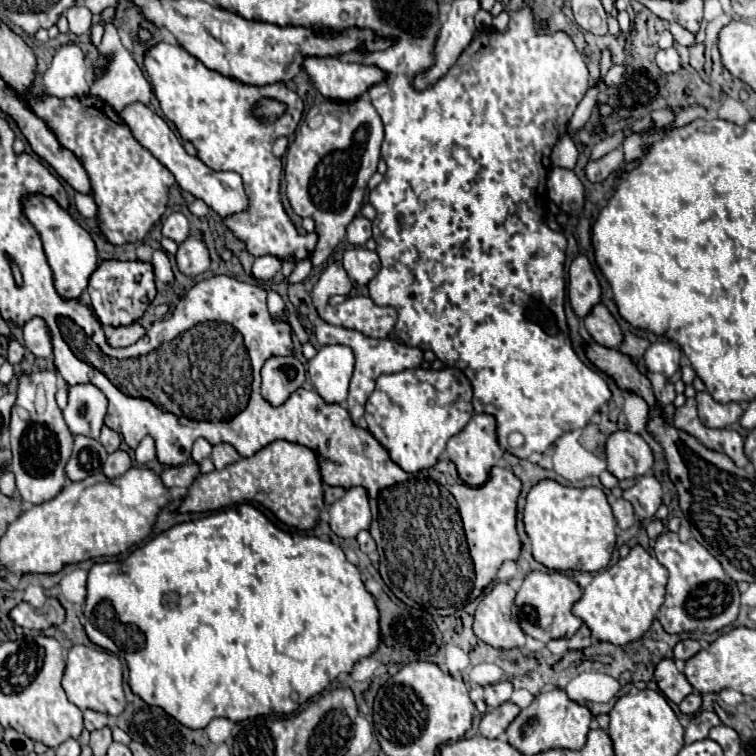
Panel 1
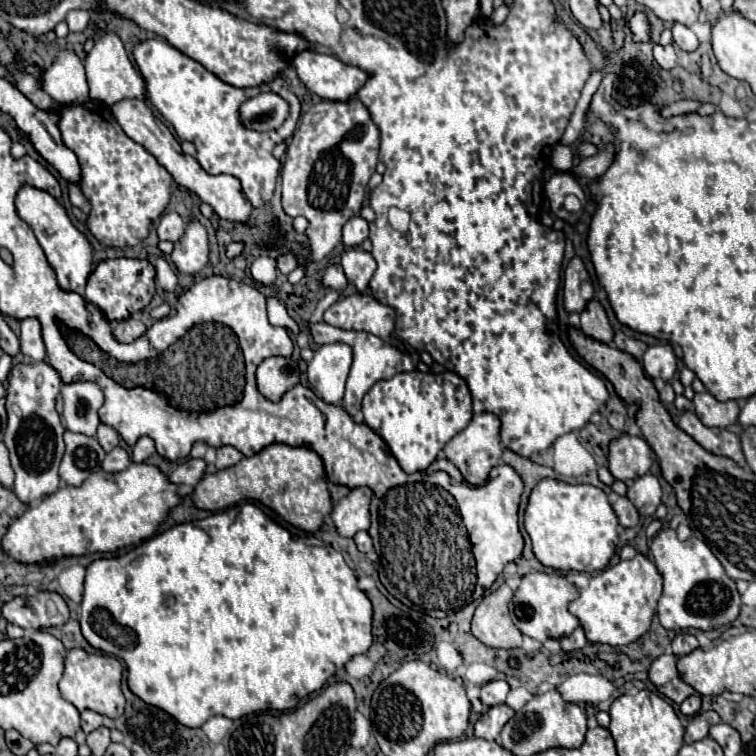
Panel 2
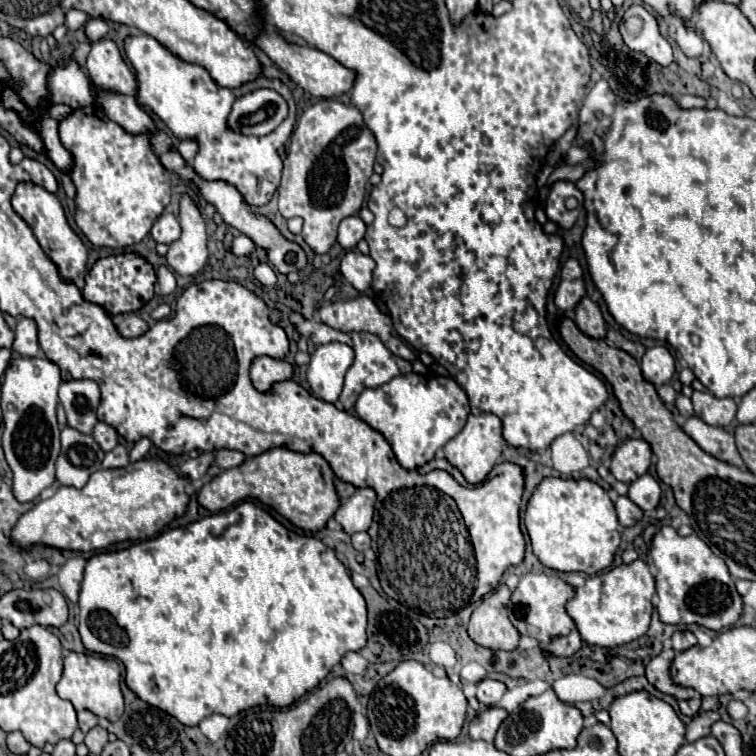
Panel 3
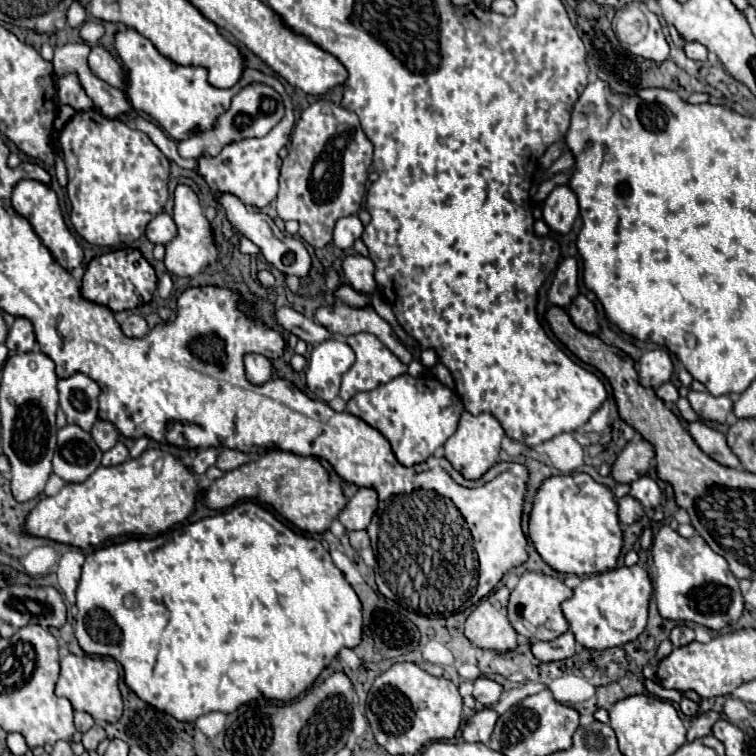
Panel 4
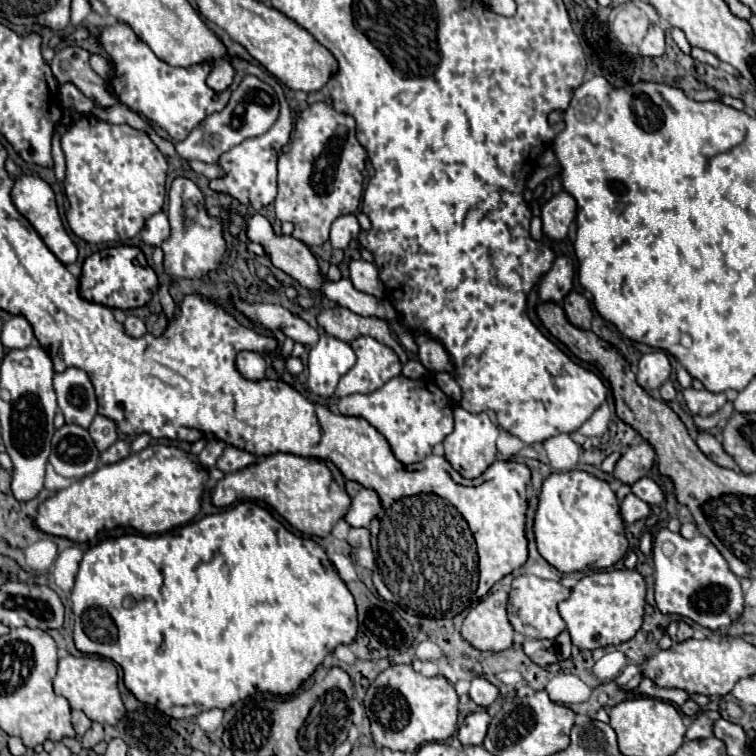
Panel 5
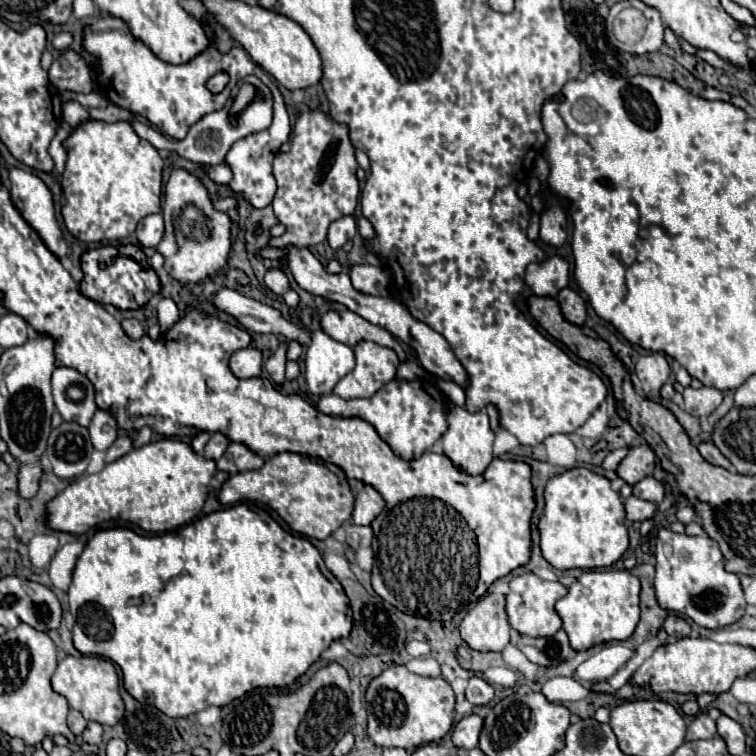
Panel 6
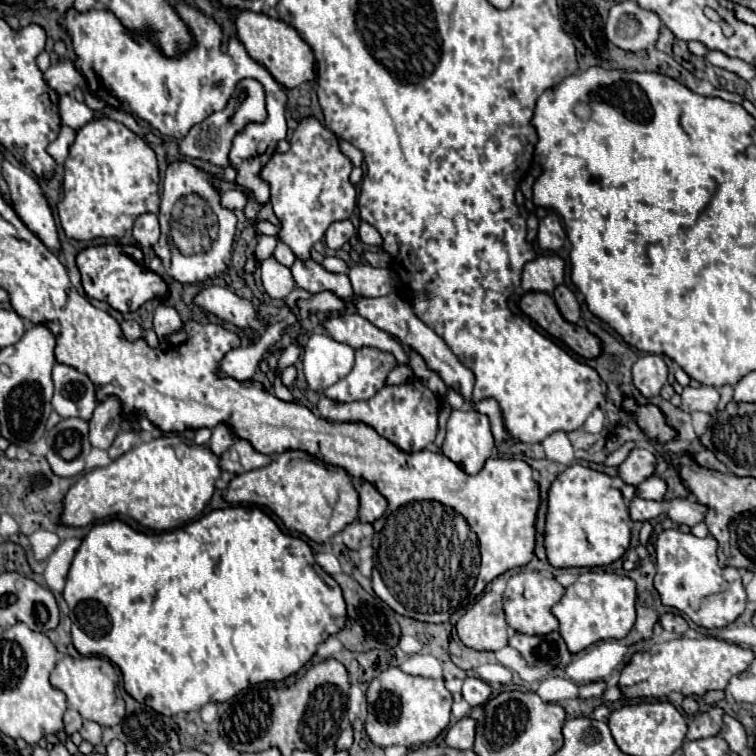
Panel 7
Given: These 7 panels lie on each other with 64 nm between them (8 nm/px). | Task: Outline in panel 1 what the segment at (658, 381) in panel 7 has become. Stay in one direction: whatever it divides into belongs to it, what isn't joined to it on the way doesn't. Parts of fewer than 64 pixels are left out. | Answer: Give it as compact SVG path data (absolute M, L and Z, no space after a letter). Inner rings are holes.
M654 342L644 354L646 368L670 378L680 368L680 348L674 342Z

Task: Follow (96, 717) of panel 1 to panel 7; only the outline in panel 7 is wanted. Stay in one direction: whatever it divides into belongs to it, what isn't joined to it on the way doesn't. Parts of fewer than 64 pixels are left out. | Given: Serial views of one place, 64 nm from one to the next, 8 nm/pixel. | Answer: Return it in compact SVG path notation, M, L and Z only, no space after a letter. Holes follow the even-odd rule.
M66 710L66 714L64 714L64 728L66 728L68 734L80 732L80 728L82 728L82 716L76 710Z

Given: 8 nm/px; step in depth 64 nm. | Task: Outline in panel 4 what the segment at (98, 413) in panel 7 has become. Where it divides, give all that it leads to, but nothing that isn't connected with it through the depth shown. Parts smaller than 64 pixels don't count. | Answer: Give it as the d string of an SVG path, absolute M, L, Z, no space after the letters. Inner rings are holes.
M96 420L94 428L92 428L92 438L96 440L96 444L106 452L110 450L116 442L118 442L118 430L114 428L114 424L104 422L104 420Z

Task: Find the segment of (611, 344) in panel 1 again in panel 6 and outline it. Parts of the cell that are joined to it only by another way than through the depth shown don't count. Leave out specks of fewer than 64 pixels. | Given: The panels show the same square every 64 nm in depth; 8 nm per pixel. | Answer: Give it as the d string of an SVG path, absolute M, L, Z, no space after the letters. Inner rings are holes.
M564 288L558 294L558 302L560 302L562 314L568 322L572 322L576 326L584 326L584 322L586 322L586 302L580 298L578 292L574 292L572 288Z

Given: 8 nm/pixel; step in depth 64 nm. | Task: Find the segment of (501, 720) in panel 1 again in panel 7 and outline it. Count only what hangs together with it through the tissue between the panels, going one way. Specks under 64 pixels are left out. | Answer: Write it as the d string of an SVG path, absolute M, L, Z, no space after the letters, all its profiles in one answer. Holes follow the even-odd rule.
M464 716L446 730L446 744L458 750L472 750L474 736L476 736L476 720Z

